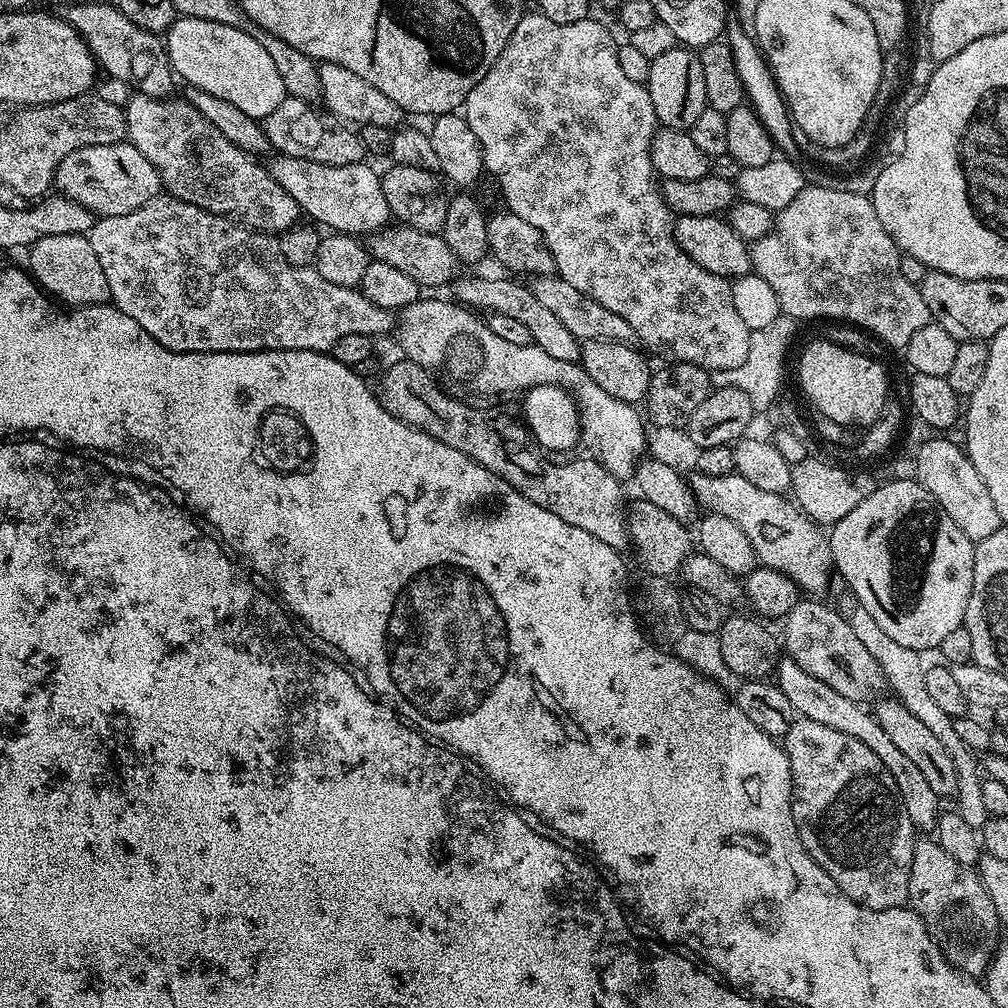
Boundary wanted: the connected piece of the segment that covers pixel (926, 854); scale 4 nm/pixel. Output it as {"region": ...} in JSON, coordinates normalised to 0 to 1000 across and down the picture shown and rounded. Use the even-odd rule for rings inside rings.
{"region":[[[913,831],[905,838],[905,858],[901,864],[901,897],[905,904],[917,912],[922,927],[933,938],[933,943],[944,955],[944,959],[965,970],[975,969],[980,962],[980,955],[990,939],[988,925],[993,924],[992,913],[988,910],[986,895],[978,887],[978,879],[971,868],[961,858],[946,855],[938,843],[927,831]]]}

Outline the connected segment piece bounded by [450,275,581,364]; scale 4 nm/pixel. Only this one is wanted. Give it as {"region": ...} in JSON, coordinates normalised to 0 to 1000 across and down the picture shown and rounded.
{"region":[[[457,273],[446,286],[446,289],[449,290],[447,293],[457,303],[476,312],[506,312],[506,315],[518,319],[518,323],[526,327],[528,340],[542,347],[546,355],[554,355],[563,361],[570,361],[574,358],[576,338],[572,337],[569,331],[565,331],[565,327],[562,327],[557,317],[548,309],[542,308],[542,304],[538,304],[534,296],[530,296],[528,287],[523,281],[515,282],[512,279],[515,277],[512,276],[499,278],[496,274],[459,274]]]}

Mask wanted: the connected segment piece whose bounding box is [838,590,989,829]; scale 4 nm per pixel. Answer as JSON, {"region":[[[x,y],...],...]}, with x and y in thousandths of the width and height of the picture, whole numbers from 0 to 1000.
{"region":[[[840,585],[834,587],[831,606],[843,621],[843,625],[847,625],[847,630],[853,634],[855,641],[859,641],[859,645],[863,645],[867,657],[871,657],[871,661],[875,661],[877,675],[883,687],[885,683],[884,689],[893,694],[895,700],[899,700],[899,704],[903,704],[903,708],[907,708],[907,712],[913,713],[930,730],[931,736],[935,736],[935,740],[938,740],[938,748],[942,748],[948,765],[948,790],[950,795],[952,794],[950,805],[954,808],[954,812],[958,812],[958,815],[962,815],[962,819],[972,822],[980,814],[981,808],[978,799],[974,797],[974,780],[972,779],[974,766],[970,761],[969,751],[954,736],[954,732],[950,732],[950,728],[946,724],[945,711],[939,710],[927,696],[927,691],[921,688],[919,669],[917,668],[919,659],[918,656],[913,656],[916,655],[914,648],[894,641],[892,637],[887,637],[887,633],[883,633],[883,629],[879,629],[879,625],[875,625],[875,621],[871,621],[871,617],[867,617],[863,605],[859,605],[859,601],[852,599],[844,587]]]}

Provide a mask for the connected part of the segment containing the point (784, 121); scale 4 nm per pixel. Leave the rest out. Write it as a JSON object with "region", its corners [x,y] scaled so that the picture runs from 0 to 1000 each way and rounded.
{"region":[[[728,12],[719,15],[718,41],[724,46],[733,76],[736,79],[739,96],[752,113],[754,120],[760,125],[761,131],[765,133],[767,146],[776,152],[779,158],[791,160],[796,151],[788,141],[788,135],[785,132],[787,125],[785,112],[782,110],[774,87],[770,83],[769,75],[766,74],[766,69],[762,61],[758,59],[753,44],[749,41],[749,37],[740,34]]]}

